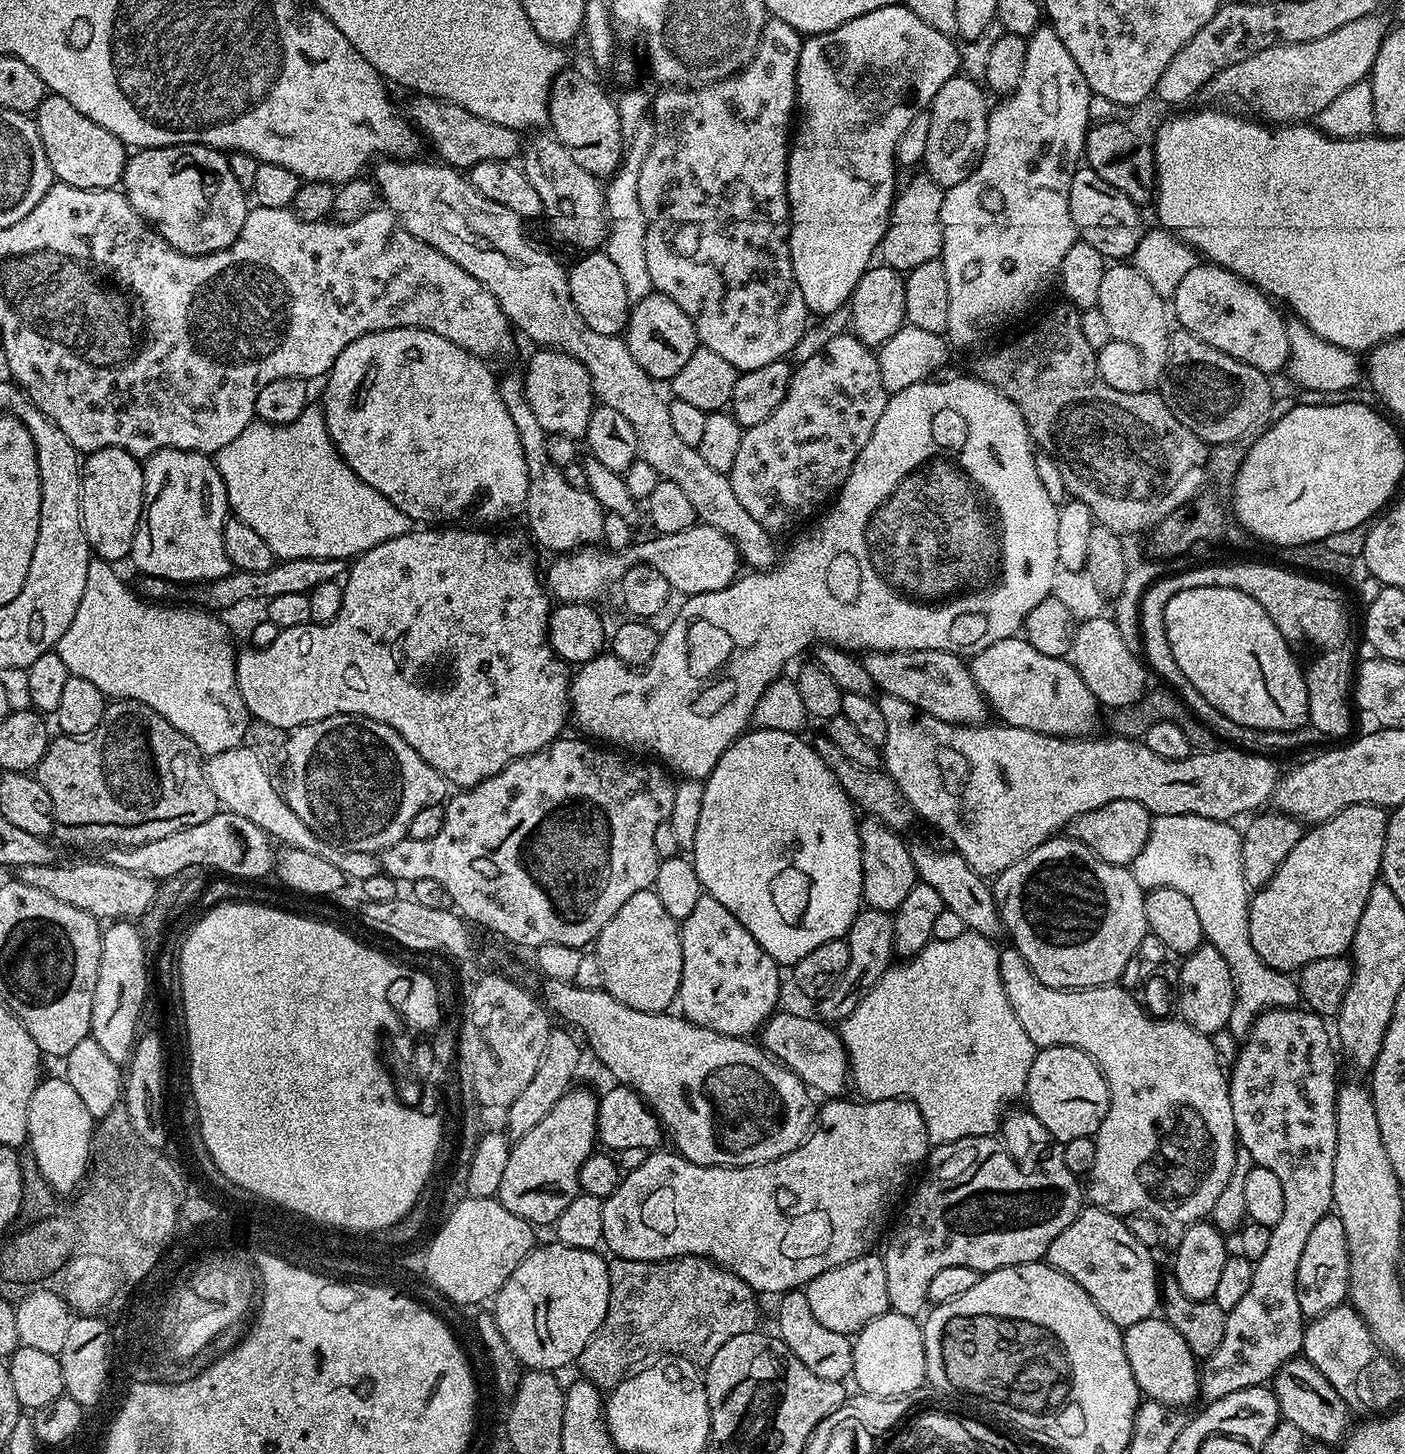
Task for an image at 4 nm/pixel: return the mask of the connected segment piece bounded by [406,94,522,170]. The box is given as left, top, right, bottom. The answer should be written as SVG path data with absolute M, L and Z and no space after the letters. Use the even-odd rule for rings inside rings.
M416 94L411 99L412 105L409 106L408 112L406 108L407 119L427 143L428 140L432 143L433 150L441 156L437 157L445 165L457 170L470 170L478 162L491 160L512 162L521 155L522 136L517 129L486 122L486 118L478 118L470 114L470 110L462 110L462 106L441 102L432 96Z

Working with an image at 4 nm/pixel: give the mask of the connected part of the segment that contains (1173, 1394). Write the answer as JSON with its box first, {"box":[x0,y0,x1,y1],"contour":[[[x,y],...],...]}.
{"box":[1123,1315,1200,1409],"contour":[[[1159,1315],[1146,1318],[1142,1322],[1134,1322],[1134,1326],[1123,1329],[1124,1349],[1126,1350],[1126,1362],[1130,1362],[1130,1371],[1134,1373],[1134,1382],[1138,1382],[1141,1397],[1156,1400],[1159,1404],[1167,1404],[1169,1408],[1183,1409],[1183,1404],[1188,1404],[1192,1399],[1200,1396],[1200,1370],[1198,1358],[1186,1346],[1186,1338],[1170,1326],[1170,1322]]]}

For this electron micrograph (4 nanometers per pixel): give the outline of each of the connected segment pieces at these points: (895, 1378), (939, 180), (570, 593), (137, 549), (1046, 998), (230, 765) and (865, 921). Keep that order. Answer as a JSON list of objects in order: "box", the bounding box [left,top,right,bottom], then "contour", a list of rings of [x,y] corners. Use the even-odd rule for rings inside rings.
[{"box":[851,1311,928,1396],"contour":[[[886,1311],[874,1318],[855,1333],[851,1341],[852,1368],[851,1375],[856,1378],[856,1384],[865,1396],[901,1396],[902,1394],[919,1393],[920,1387],[925,1387],[928,1371],[926,1370],[926,1350],[924,1349],[923,1327],[913,1317],[903,1316],[894,1311]]]},{"box":[922,74,990,190],"contour":[[[965,74],[950,78],[934,94],[930,105],[930,132],[926,141],[926,150],[922,168],[935,184],[947,190],[958,186],[980,163],[986,150],[986,130],[990,103],[984,97],[985,89],[975,79]]]},{"box":[546,522,742,604],"contour":[[[697,522],[693,528],[678,534],[653,535],[653,540],[629,544],[626,550],[613,552],[600,546],[585,546],[574,552],[560,554],[546,572],[546,587],[557,601],[565,604],[586,604],[596,602],[607,584],[615,585],[626,570],[635,564],[654,566],[662,578],[666,578],[669,589],[684,592],[685,597],[706,594],[727,588],[737,579],[742,568],[741,556],[734,540],[714,526]],[[737,571],[737,572],[736,572]],[[557,596],[557,597],[556,597]]]},{"box":[131,448,234,586],"contour":[[[163,448],[147,457],[143,461],[144,465],[144,505],[142,514],[138,518],[138,530],[134,534],[132,543],[131,563],[136,563],[136,572],[146,576],[157,576],[173,580],[178,586],[186,584],[201,584],[204,580],[213,580],[214,578],[226,578],[234,571],[230,558],[226,558],[226,546],[222,546],[222,530],[224,524],[230,519],[230,509],[228,506],[228,495],[222,474],[216,468],[216,461],[211,455],[202,452],[191,452],[190,450],[178,450],[177,448]]]},{"box":[1000,946,1238,1238],"contour":[[[1011,946],[1001,947],[1000,954],[1000,973],[1002,974],[1002,986],[1006,990],[1006,998],[1010,1002],[1010,1010],[1014,1018],[1026,1030],[1026,1038],[1035,1044],[1037,1049],[1053,1048],[1059,1044],[1065,1044],[1071,1048],[1077,1048],[1086,1053],[1091,1060],[1100,1068],[1104,1080],[1108,1084],[1108,1113],[1102,1122],[1102,1126],[1094,1137],[1096,1149],[1094,1150],[1094,1166],[1088,1171],[1086,1177],[1086,1196],[1090,1199],[1091,1207],[1101,1208],[1110,1214],[1121,1218],[1131,1218],[1137,1214],[1149,1216],[1153,1222],[1160,1225],[1165,1233],[1168,1232],[1172,1238],[1179,1237],[1184,1229],[1191,1224],[1201,1223],[1205,1218],[1211,1217],[1214,1210],[1214,1202],[1218,1202],[1222,1189],[1226,1182],[1230,1182],[1230,1174],[1234,1170],[1236,1161],[1236,1149],[1238,1141],[1236,1139],[1236,1127],[1234,1126],[1234,1110],[1230,1106],[1230,1094],[1228,1093],[1229,1077],[1226,1075],[1225,1065],[1216,1054],[1216,1048],[1211,1039],[1205,1033],[1191,1028],[1180,1018],[1157,1018],[1148,1015],[1142,1007],[1141,1001],[1136,1000],[1131,991],[1123,986],[1116,984],[1103,984],[1097,988],[1051,988],[1046,986],[1028,969],[1026,958],[1017,948]]]},{"box":[204,746,381,882],"contour":[[[241,746],[234,750],[226,750],[217,756],[208,756],[204,766],[204,776],[208,779],[210,790],[214,790],[217,801],[227,811],[234,814],[242,814],[242,818],[250,818],[254,826],[258,826],[273,841],[281,845],[298,850],[309,851],[326,862],[333,863],[342,870],[347,879],[354,879],[354,882],[365,880],[381,875],[379,857],[368,851],[350,851],[339,848],[336,844],[328,843],[316,834],[294,810],[290,810],[288,801],[284,799],[281,789],[272,785],[272,776],[264,769],[260,756],[255,752],[255,747]]]},{"box":[818,907,894,1022],"contour":[[[865,907],[848,927],[846,939],[850,950],[850,962],[831,994],[819,997],[818,1000],[818,1004],[820,1004],[818,1016],[825,1022],[839,1022],[847,1019],[854,1010],[854,1006],[858,1006],[860,999],[879,982],[894,960],[892,951],[894,926],[892,916],[887,912],[879,912],[877,908]]]}]

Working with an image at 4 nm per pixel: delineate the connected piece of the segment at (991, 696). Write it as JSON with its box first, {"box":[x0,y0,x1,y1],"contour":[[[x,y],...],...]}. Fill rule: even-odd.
{"box":[970,635,1101,738],"contour":[[[1014,635],[976,653],[970,667],[978,690],[988,699],[989,709],[995,715],[997,712],[1008,727],[1061,738],[1088,738],[1095,733],[1092,731],[1100,720],[1101,705],[1090,686],[1082,682],[1076,665],[1067,659],[1042,654],[1028,640]]]}

